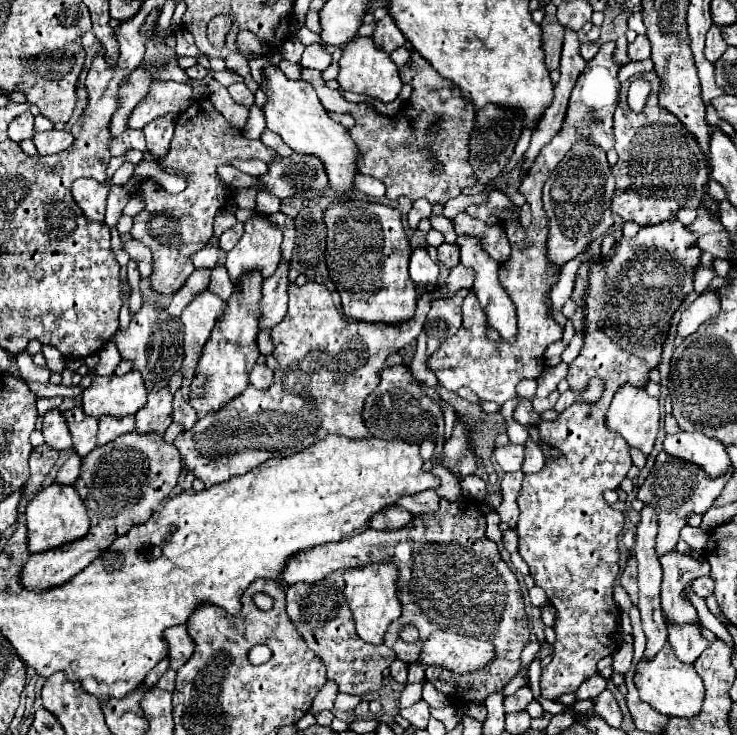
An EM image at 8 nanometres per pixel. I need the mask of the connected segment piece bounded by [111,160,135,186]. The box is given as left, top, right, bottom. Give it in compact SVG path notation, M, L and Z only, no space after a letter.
M125 160L123 164L121 164L121 168L113 174L113 178L111 178L111 182L113 184L119 184L119 186L123 186L131 176L133 176L133 170L135 170L135 166L133 166L133 162L129 162L129 160Z

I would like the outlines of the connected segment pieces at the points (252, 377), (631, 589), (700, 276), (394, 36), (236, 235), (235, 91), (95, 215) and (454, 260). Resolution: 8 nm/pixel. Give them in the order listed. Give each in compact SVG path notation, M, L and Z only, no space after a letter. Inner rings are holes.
M255 364L249 372L249 382L259 390L267 390L273 384L273 372L265 364Z
M629 556L623 572L621 572L621 578L619 578L619 584L625 588L625 592L629 594L631 602L636 605L638 602L638 584L637 584L637 560L635 556Z
M702 265L697 266L695 269L695 276L694 276L694 291L698 294L702 294L706 288L708 287L710 281L716 276L714 271L712 271L710 268L705 268Z
M389 16L375 22L375 30L373 30L371 38L373 38L375 46L387 54L405 46L405 36L401 34L401 30L397 30L393 18L389 18Z
M237 222L233 228L229 228L229 230L225 230L225 232L221 234L221 248L223 248L225 252L229 252L229 250L239 242L241 234L243 234L243 224Z
M235 82L235 84L231 84L227 90L229 90L231 98L233 98L237 104L241 104L241 106L245 106L245 108L251 108L251 106L253 106L255 98L253 98L253 94L247 90L247 86L245 86L243 82Z
M79 178L73 182L73 198L83 210L85 218L91 222L103 222L105 220L105 200L109 194L109 182L93 182Z
M441 244L439 246L439 262L445 268L453 268L459 264L459 254L457 254L457 244Z

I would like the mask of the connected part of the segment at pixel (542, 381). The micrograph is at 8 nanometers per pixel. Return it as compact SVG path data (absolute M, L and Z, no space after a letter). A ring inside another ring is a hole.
M557 364L557 366L545 366L545 370L541 372L540 377L537 381L537 396L539 398L545 398L545 396L549 396L555 388L557 388L557 384L563 380L567 376L567 364Z

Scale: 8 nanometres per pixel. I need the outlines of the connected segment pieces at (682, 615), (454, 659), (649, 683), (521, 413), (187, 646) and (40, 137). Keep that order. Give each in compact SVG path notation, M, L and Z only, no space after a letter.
M677 550L659 558L663 566L661 582L661 610L667 624L697 624L695 606L685 598L683 588L687 582L709 574L709 564L697 562L691 556L683 556Z
M435 632L431 634L419 652L417 664L409 666L409 682L423 682L425 680L425 668L427 666L441 666L453 674L471 674L471 672L479 672L483 668L487 668L493 660L495 660L495 646L489 644L487 640L479 640L473 636L463 636L457 632Z
M665 644L663 650L657 654L657 658L653 658L651 662L645 660L639 662L635 674L635 686L639 690L641 700L665 716L695 718L701 712L703 694L705 694L703 682L699 674L693 670L693 664L683 664L675 658L673 648L669 644Z
M519 398L519 406L515 408L513 418L515 418L519 424L523 424L523 426L527 426L527 424L535 424L535 426L537 426L537 424L541 422L539 414L537 414L537 412L533 412L531 402L529 402L529 400L525 400L525 398Z
M173 626L173 630L165 630L169 638L169 662L173 670L179 670L193 654L195 644L187 634L187 626Z
M49 130L49 132L39 132L33 136L33 144L37 148L37 154L49 156L67 150L73 144L73 136L67 130Z

